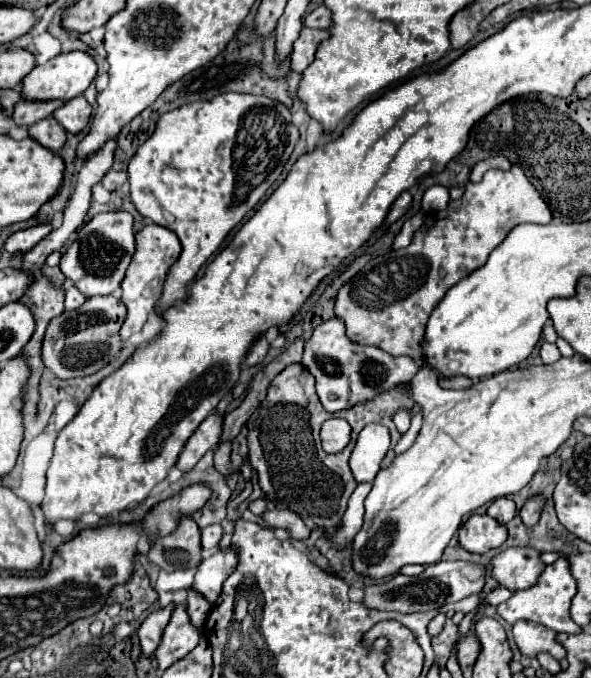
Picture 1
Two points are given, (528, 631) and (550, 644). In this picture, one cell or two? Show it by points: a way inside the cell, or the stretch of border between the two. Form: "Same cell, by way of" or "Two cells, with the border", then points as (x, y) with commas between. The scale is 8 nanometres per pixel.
Same cell, by way of (537, 643)

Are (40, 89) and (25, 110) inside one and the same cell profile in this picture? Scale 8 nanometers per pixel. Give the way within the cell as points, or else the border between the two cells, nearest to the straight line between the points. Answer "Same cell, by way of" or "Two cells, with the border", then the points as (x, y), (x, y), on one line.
Two cells, with the border (22, 97), (29, 100), (62, 100), (65, 102)

